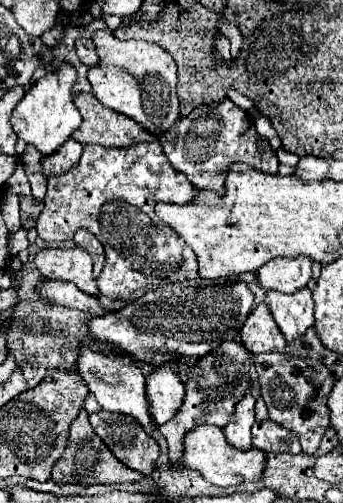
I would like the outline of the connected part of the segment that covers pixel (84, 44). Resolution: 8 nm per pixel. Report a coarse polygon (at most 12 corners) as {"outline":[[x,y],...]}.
{"outline":[[90,38],[76,40],[76,54],[86,66],[98,62]]}

